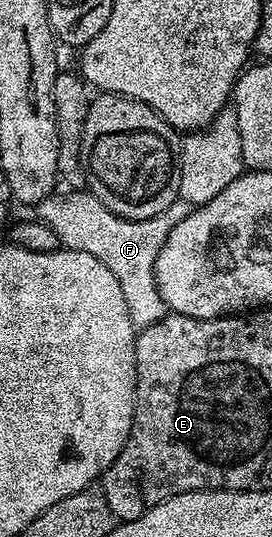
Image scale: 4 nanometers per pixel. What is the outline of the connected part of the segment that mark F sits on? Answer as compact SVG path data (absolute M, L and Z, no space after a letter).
M57 190L52 195L40 200L34 206L35 219L45 224L57 235L59 243L70 250L78 250L82 254L91 254L98 258L118 278L118 286L122 286L122 295L126 297L126 310L130 310L130 322L137 330L146 326L154 326L166 315L166 305L162 294L156 285L156 259L174 226L182 222L192 213L193 205L187 204L185 200L177 198L162 210L162 214L154 214L154 218L142 218L141 220L127 220L118 214L114 214L104 205L98 197L87 190Z

